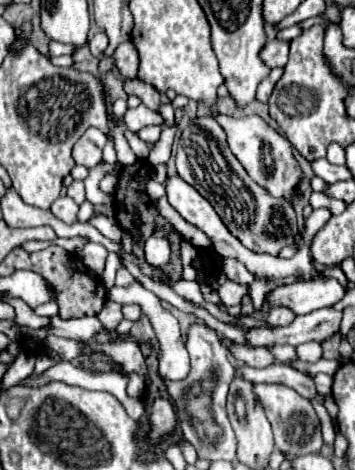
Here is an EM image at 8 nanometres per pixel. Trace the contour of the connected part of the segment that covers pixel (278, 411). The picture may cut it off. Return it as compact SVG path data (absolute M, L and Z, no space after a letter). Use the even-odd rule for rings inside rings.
M256 384L256 396L260 398L266 416L272 424L276 448L282 450L284 454L310 454L310 452L320 452L322 448L322 432L320 432L320 418L306 398L300 398L296 390L280 384Z

